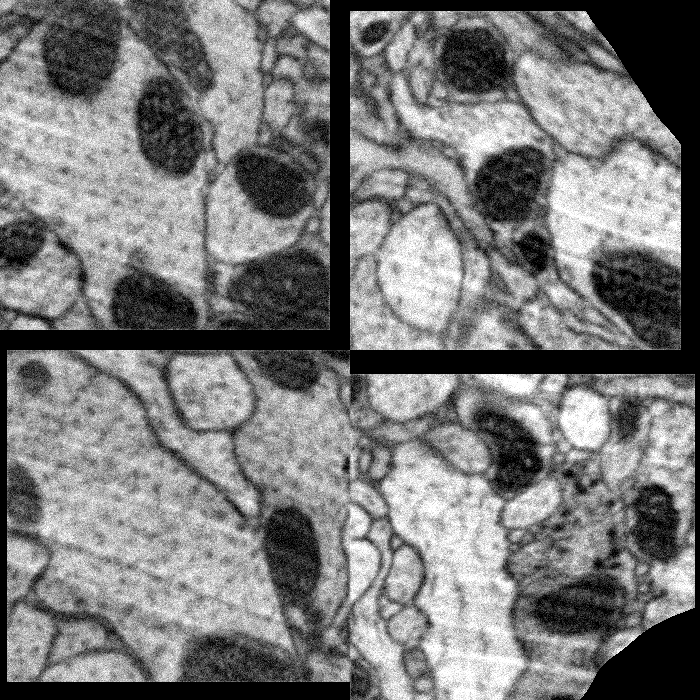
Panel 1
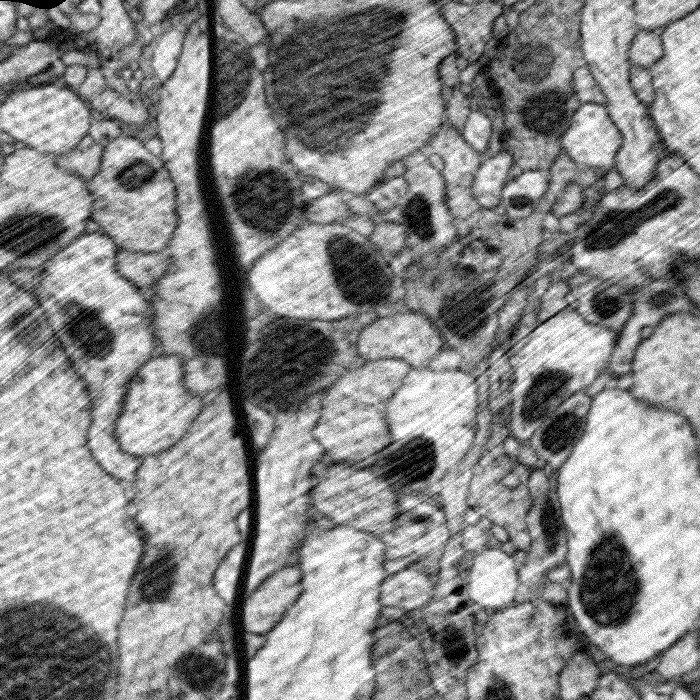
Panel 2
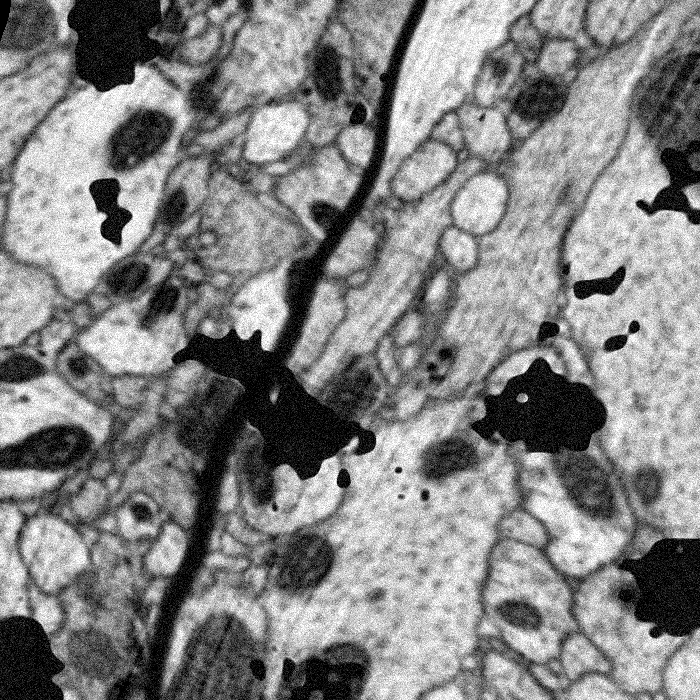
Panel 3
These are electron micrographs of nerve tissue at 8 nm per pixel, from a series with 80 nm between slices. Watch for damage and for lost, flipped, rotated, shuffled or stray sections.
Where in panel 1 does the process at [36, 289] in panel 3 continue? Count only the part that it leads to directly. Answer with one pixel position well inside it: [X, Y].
[579, 108]

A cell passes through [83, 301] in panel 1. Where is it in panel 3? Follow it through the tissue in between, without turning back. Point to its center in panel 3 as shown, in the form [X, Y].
[521, 527]

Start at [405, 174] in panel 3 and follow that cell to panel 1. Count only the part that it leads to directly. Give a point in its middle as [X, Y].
[404, 581]

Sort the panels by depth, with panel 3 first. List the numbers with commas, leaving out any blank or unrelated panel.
3, 2, 1

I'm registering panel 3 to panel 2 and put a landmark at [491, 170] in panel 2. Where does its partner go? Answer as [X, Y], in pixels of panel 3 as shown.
[157, 561]

